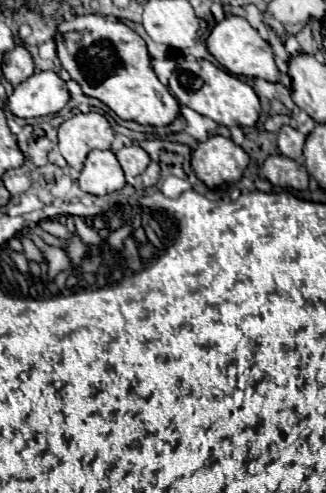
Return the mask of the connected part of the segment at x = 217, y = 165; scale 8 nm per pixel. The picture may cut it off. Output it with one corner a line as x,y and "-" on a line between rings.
214,135
206,143
198,143
192,151
192,169
210,189
238,183
246,165
246,151
222,135

